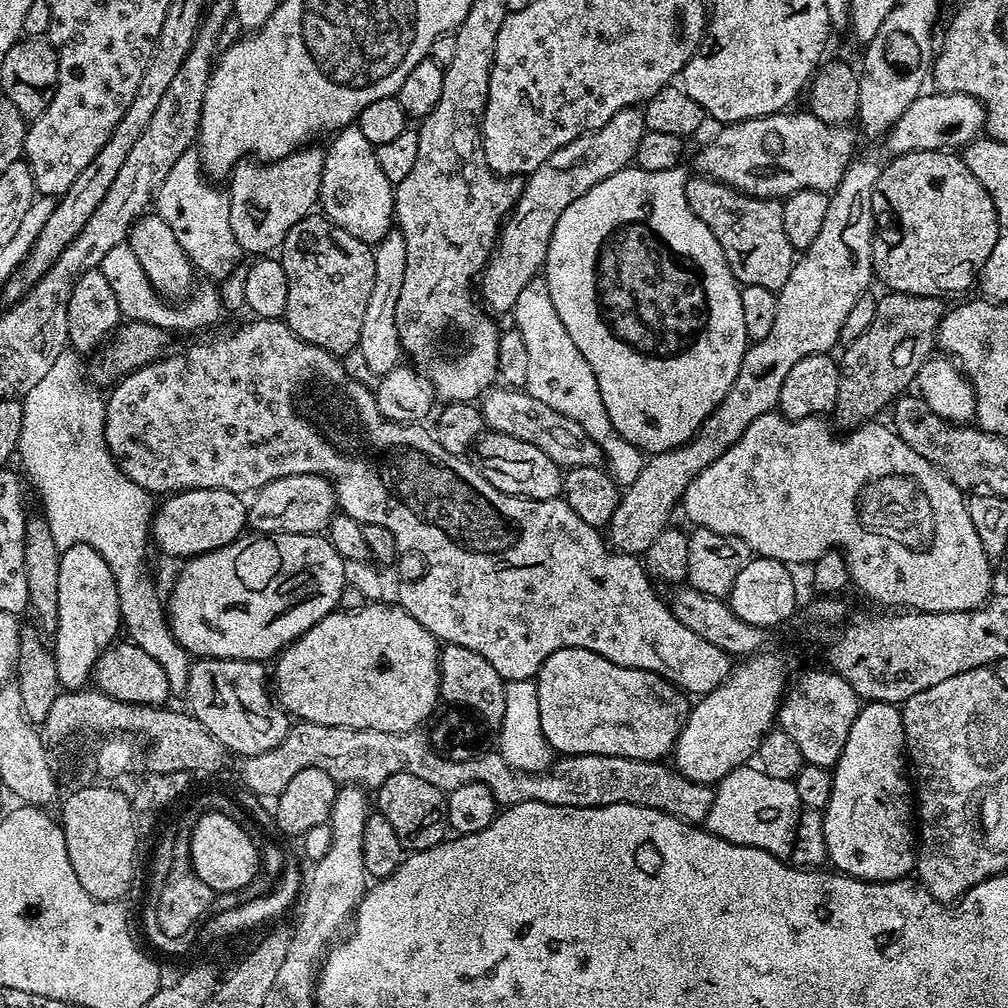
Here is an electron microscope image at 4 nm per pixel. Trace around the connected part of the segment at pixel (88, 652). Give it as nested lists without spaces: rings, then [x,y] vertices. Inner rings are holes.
[[[69,543],[68,548],[60,553],[60,565],[58,566],[58,626],[54,633],[54,639],[56,639],[54,655],[58,666],[61,689],[83,689],[93,679],[100,653],[117,639],[116,631],[119,633],[121,628],[118,590],[114,582],[114,574],[110,574],[110,566],[106,566],[106,558],[102,558],[102,554],[98,554],[98,550],[94,550],[94,546]]]

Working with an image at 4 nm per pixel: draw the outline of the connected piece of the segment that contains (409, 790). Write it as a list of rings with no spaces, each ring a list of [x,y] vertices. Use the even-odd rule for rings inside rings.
[[[394,774],[386,778],[386,782],[375,789],[374,808],[390,821],[390,826],[394,826],[405,853],[430,850],[449,835],[447,795],[438,790],[438,786],[414,774]]]

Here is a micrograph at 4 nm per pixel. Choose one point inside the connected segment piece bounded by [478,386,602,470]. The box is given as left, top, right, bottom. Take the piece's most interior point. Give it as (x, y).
(515, 412)

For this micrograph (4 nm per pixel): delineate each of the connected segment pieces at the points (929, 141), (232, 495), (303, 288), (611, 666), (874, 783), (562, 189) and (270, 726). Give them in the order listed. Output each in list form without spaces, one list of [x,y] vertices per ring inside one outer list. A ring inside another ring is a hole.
[[[962,92],[922,94],[906,106],[902,118],[894,122],[886,133],[889,153],[917,152],[918,150],[960,150],[981,135],[985,127],[985,106],[981,100]]]
[[[191,488],[185,492],[173,492],[161,499],[155,509],[151,539],[168,556],[201,556],[203,552],[218,550],[245,535],[248,524],[248,504],[237,493],[230,490]]]
[[[313,214],[302,218],[302,222],[298,222],[290,230],[290,234],[286,234],[283,244],[278,249],[278,259],[282,270],[286,270],[286,282],[288,289],[286,290],[286,310],[283,319],[298,338],[302,338],[306,342],[310,342],[314,346],[318,346],[327,352],[333,352],[335,356],[341,358],[347,357],[347,352],[355,353],[360,343],[360,335],[362,334],[362,318],[366,315],[366,302],[370,302],[370,290],[374,290],[374,248],[373,245],[362,242],[358,238],[354,238],[354,234],[346,234],[346,230],[342,230],[342,226],[338,226],[333,220],[328,219],[323,214]]]
[[[581,648],[554,650],[534,677],[538,698],[538,718],[542,722],[542,734],[553,753],[565,756],[606,754],[622,758],[638,758],[660,762],[664,755],[676,747],[676,740],[685,720],[688,719],[689,701],[676,685],[657,674],[637,668],[618,666],[602,654],[594,654]]]
[[[868,702],[860,709],[860,713],[854,718],[854,726],[850,726],[850,738],[846,738],[846,746],[838,758],[838,762],[831,769],[832,793],[830,802],[822,809],[824,813],[824,833],[826,834],[826,850],[831,867],[837,872],[843,872],[846,876],[853,876],[859,880],[902,880],[905,879],[916,867],[916,850],[918,836],[914,831],[914,796],[910,791],[910,780],[904,777],[906,772],[906,749],[904,747],[904,718],[901,709],[895,704],[882,704]]]
[[[639,107],[618,110],[618,114],[597,132],[588,132],[562,146],[562,150],[554,150],[554,154],[524,180],[524,190],[508,213],[492,256],[478,277],[479,299],[493,313],[511,313],[515,309],[518,294],[541,275],[548,243],[558,218],[562,218],[562,210],[566,210],[574,198],[582,198],[590,186],[598,186],[602,178],[610,178],[610,174],[618,174],[618,170],[629,167],[635,161],[638,142],[642,142],[645,131],[644,113]]]
[[[196,658],[188,669],[187,711],[202,724],[232,754],[243,758],[266,754],[286,738],[290,727],[289,713],[278,706],[270,691],[270,676],[264,673],[265,665],[258,660],[227,660],[226,658]]]

